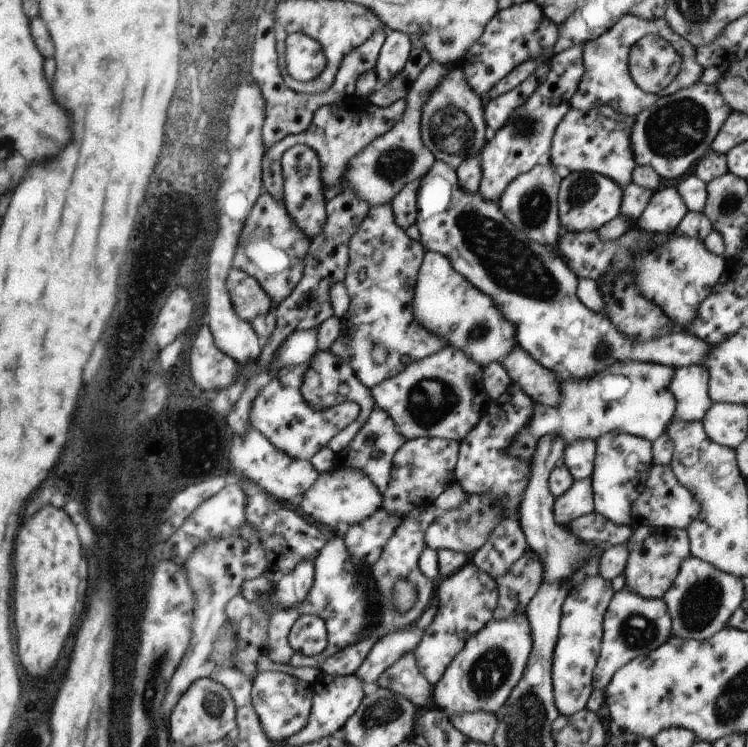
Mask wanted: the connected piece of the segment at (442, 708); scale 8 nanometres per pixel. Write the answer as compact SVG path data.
M527 614L523 616L511 616L509 620L499 620L495 622L495 618L473 638L467 640L465 648L455 656L455 660L451 662L451 666L447 668L447 672L443 674L443 678L433 686L433 704L439 712L443 712L445 718L451 718L455 714L461 712L497 712L501 708L501 704L507 702L507 696L511 696L513 688L521 682L525 668L527 668L527 660L531 656L533 650L533 634L531 634L531 626L527 622Z

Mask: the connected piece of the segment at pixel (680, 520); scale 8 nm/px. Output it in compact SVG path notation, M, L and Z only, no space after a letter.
M653 466L647 478L647 488L631 506L635 526L649 526L661 530L687 530L691 522L701 516L701 504L691 490L687 490L673 474L671 466Z

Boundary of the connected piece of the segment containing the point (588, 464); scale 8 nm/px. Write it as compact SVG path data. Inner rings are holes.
M591 438L575 440L565 448L561 464L569 470L569 474L573 476L573 482L585 480L593 474L595 454L597 454L597 444Z

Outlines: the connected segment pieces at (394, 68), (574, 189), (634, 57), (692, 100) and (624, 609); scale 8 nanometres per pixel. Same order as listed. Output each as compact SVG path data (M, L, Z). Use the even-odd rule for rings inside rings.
M385 32L385 42L379 50L379 58L375 62L375 76L379 84L391 82L397 74L403 72L409 56L411 56L411 40L403 32Z
M571 172L559 184L557 194L557 208L559 208L559 224L561 232L565 234L583 234L583 232L599 232L607 222L619 216L621 198L625 196L623 188L609 178L589 172Z
M647 34L629 48L629 76L645 94L661 94L681 72L681 54L661 36Z
M701 82L679 90L675 94L661 96L653 106L645 108L633 118L631 126L631 152L635 166L653 168L659 178L671 180L683 176L695 160L701 160L709 144L721 132L721 124L727 122L731 108L723 102L723 96L715 86L705 86Z
M621 588L611 598L611 610L607 610L607 626L603 626L603 650L599 650L599 666L595 668L595 686L597 690L605 690L611 682L611 676L635 660L637 656L647 656L659 650L673 634L673 624L669 616L669 608L663 598L649 600L635 594L629 588Z

